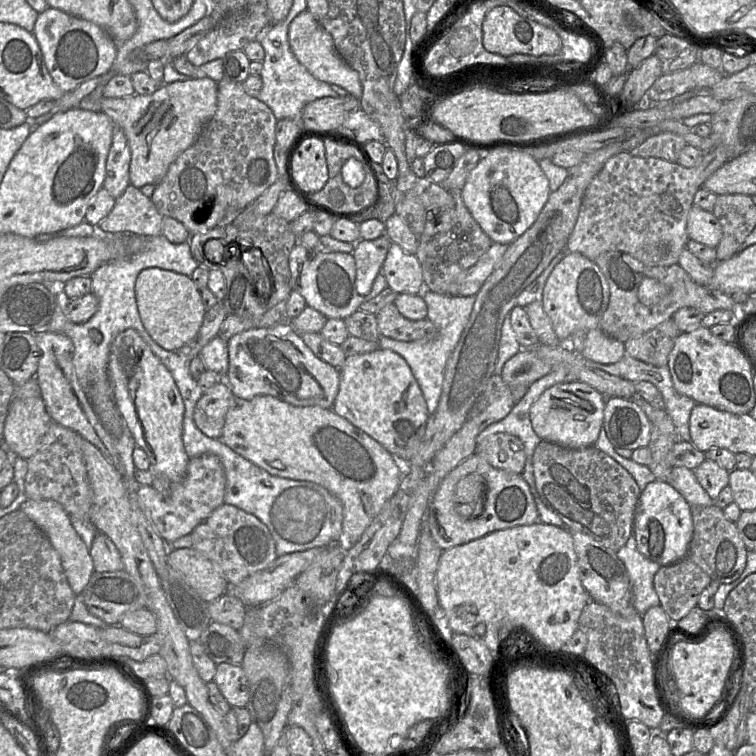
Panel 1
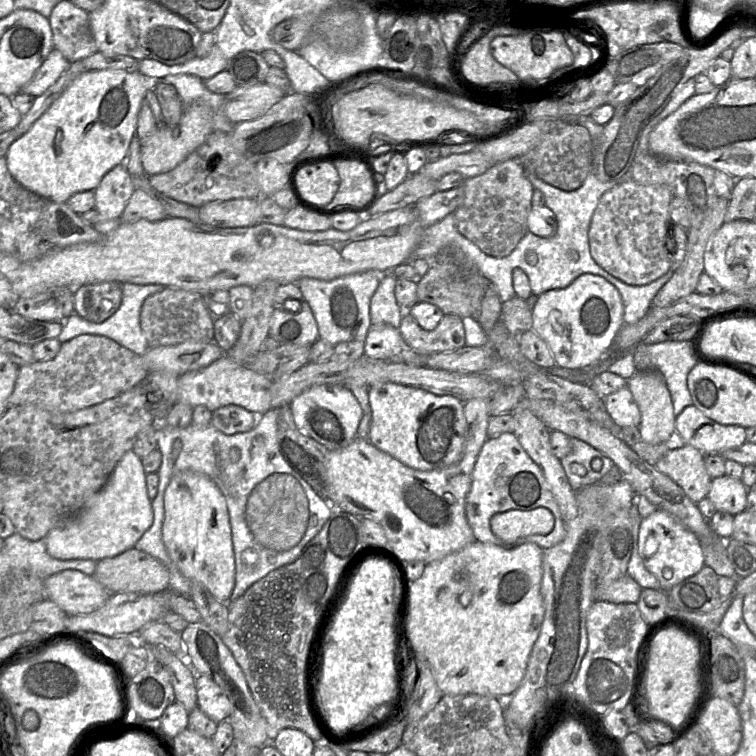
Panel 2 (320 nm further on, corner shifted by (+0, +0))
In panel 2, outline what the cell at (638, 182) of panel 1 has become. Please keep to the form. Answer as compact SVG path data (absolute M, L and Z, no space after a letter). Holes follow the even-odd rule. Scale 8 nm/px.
M631 179L623 180L605 192L593 213L588 231L594 261L629 285L645 285L666 274L671 269L665 237L673 198L666 186L641 185Z

